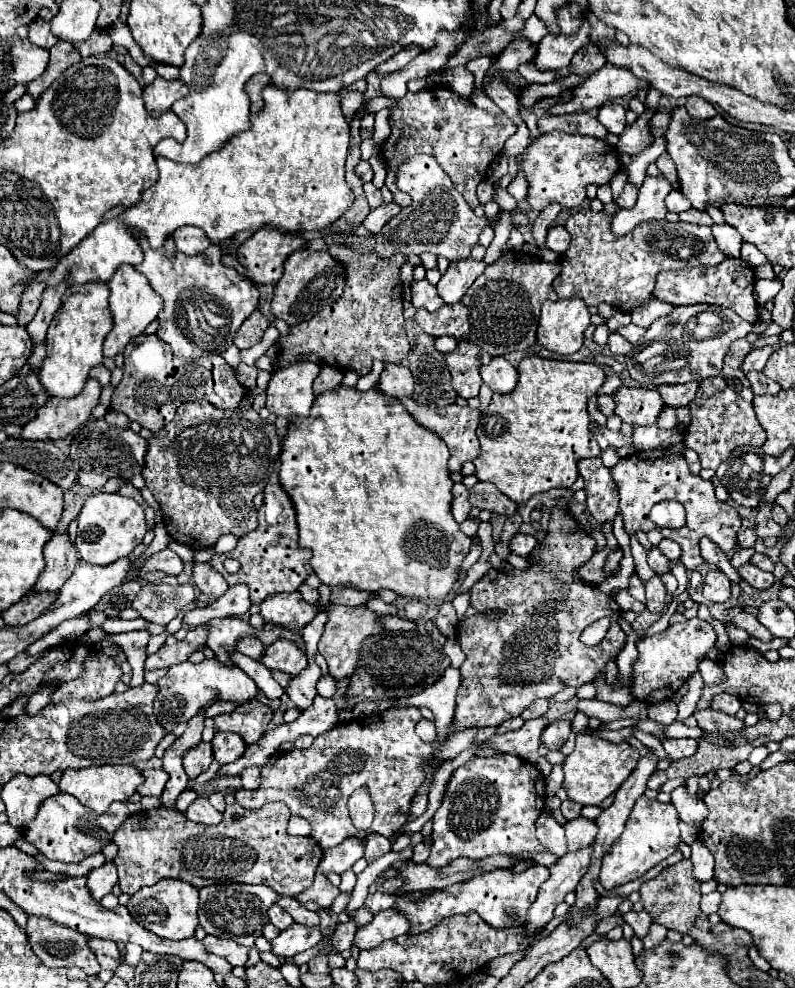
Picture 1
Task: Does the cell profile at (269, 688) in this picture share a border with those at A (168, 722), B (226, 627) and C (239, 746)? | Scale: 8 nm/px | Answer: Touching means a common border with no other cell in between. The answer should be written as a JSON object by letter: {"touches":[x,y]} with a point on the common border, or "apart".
{"A":{"touches":[248,676]},"B":{"touches":[232,658]},"C":"apart"}

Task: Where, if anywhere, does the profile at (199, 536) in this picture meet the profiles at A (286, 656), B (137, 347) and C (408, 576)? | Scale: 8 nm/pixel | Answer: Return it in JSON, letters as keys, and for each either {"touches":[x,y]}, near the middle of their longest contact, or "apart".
{"A":"apart","B":{"touches":[194,400]},"C":{"touches":[280,448]}}

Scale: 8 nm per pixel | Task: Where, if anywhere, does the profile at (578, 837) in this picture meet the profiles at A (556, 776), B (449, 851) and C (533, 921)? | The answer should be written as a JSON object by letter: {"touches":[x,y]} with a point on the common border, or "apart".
{"A":"apart","B":"apart","C":{"touches":[580,848]}}

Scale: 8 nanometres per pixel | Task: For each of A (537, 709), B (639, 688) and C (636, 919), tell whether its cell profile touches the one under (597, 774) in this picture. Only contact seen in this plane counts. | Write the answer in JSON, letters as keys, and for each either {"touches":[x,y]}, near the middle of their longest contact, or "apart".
{"A":"apart","B":"apart","C":"apart"}

